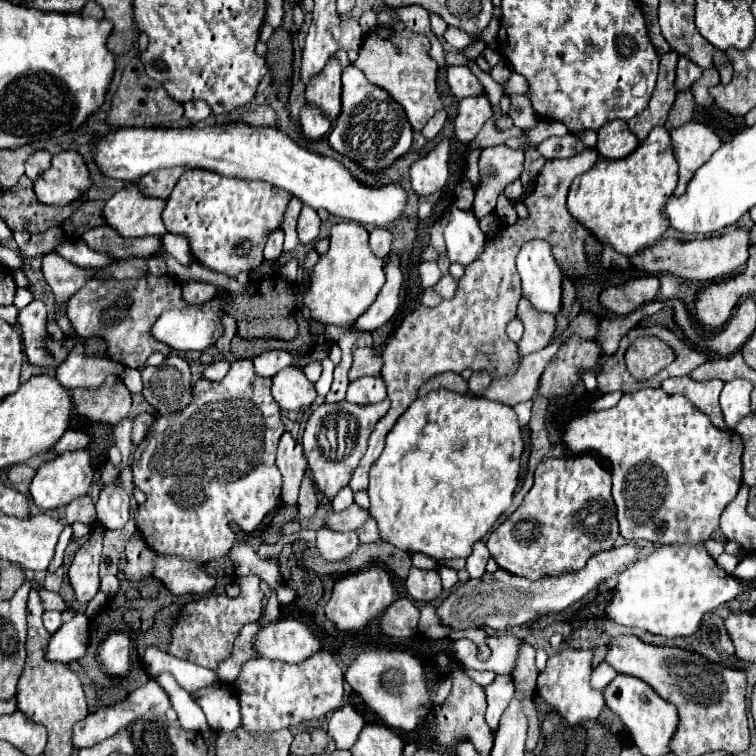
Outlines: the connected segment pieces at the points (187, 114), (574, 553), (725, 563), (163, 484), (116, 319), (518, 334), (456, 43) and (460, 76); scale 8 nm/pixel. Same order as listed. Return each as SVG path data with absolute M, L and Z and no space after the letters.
M186 102L184 104L184 118L192 124L202 122L210 116L210 108L204 102Z
M578 454L548 458L538 464L532 490L518 510L490 534L488 550L502 570L540 580L584 568L590 556L610 550L618 534L610 472L594 456Z
M724 552L724 554L720 554L720 556L718 556L718 560L716 560L716 562L718 562L718 566L720 566L724 572L732 574L732 572L734 572L734 568L738 566L740 558L738 558L738 556L732 556L732 554L726 554L726 552Z
M252 359L236 360L231 364L230 370L228 370L228 374L224 376L222 382L198 380L194 384L194 390L192 390L194 392L194 398L192 398L192 402L184 410L174 412L174 414L168 414L168 416L158 416L154 420L148 436L136 448L136 452L134 452L134 464L132 464L132 470L134 470L134 486L140 492L146 494L146 502L138 506L134 518L136 518L138 530L144 536L144 542L154 552L170 554L170 556L176 556L176 558L182 558L182 560L214 562L214 560L226 556L228 550L234 544L234 538L236 536L234 536L230 524L236 524L244 532L254 532L260 526L260 522L264 520L264 516L270 514L274 508L278 508L282 504L282 474L276 468L276 450L278 450L278 440L284 434L284 424L282 424L282 418L280 418L280 406L272 400L270 386L272 386L272 380L270 378L260 378L260 376L254 374Z
M152 276L142 280L94 280L90 278L66 304L66 316L72 328L82 336L102 336L108 342L108 356L150 356L154 352L170 354L170 346L154 340L154 320L164 310L184 306L182 284L174 280L174 288Z
M518 318L510 320L510 324L506 326L506 334L508 334L508 338L512 342L518 342L522 338L522 332L524 332L524 326L522 326L522 322Z
M446 28L444 40L446 40L452 48L456 48L456 50L464 50L464 48L472 42L470 36L464 36L464 32L458 30L458 28Z
M448 66L448 86L458 100L466 96L476 96L484 90L478 78L466 66Z

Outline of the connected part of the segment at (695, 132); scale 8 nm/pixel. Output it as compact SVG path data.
M688 122L680 128L674 128L670 136L680 166L680 178L674 196L682 196L694 172L720 148L722 142L706 124L700 122Z

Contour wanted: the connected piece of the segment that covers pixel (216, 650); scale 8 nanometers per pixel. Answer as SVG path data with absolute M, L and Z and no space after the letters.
M242 576L240 582L240 594L236 598L227 595L206 595L188 602L180 616L178 622L172 630L172 644L170 644L170 654L176 658L212 668L216 666L218 660L226 658L232 652L232 642L238 634L238 630L248 624L256 622L262 610L262 590L258 586L258 576Z

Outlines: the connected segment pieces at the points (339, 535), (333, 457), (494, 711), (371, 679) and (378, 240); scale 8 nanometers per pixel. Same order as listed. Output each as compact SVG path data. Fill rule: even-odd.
M320 526L316 530L316 548L324 560L338 562L348 558L360 546L356 532L334 532L332 528Z
M390 400L378 402L378 404L370 404L370 406L356 406L350 402L338 402L338 404L322 404L318 406L312 416L306 422L306 430L302 436L302 444L304 444L304 456L308 460L308 468L312 470L314 482L318 486L318 490L332 500L340 488L344 488L352 476L352 472L356 470L360 458L366 452L366 440L370 436L370 432L374 430L374 424L390 410ZM338 412L348 412L352 416L352 420L356 422L356 432L354 434L344 434L342 430L338 430Z
M500 674L496 680L486 686L486 696L488 696L488 710L486 710L486 722L492 730L498 728L500 716L508 708L510 700L514 698L514 684L510 674Z
M380 648L366 650L356 656L356 660L346 670L344 678L352 686L352 690L366 702L366 706L374 710L380 716L380 720L386 722L386 726L390 728L410 732L430 712L424 672L420 662L412 654Z
M386 228L370 230L370 248L378 258L388 258L388 254L392 250L392 242L394 242L394 236L390 230L386 230Z

